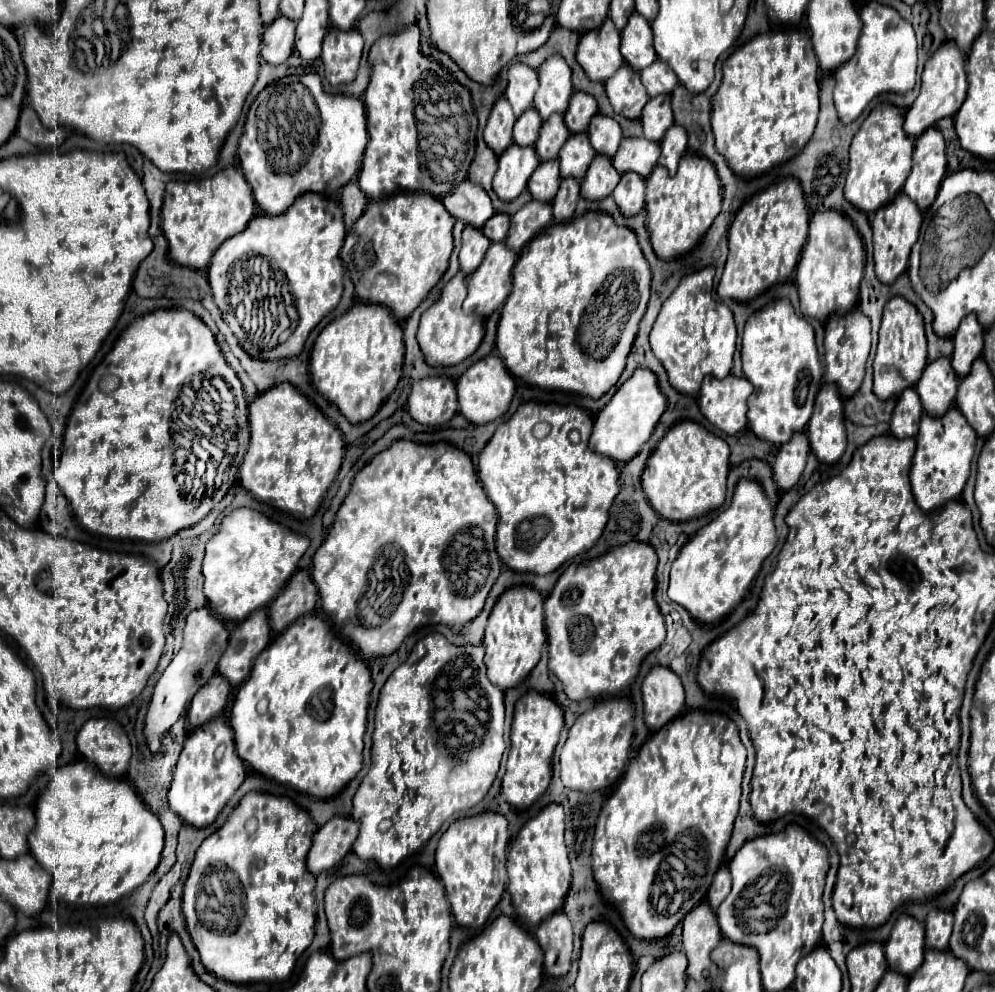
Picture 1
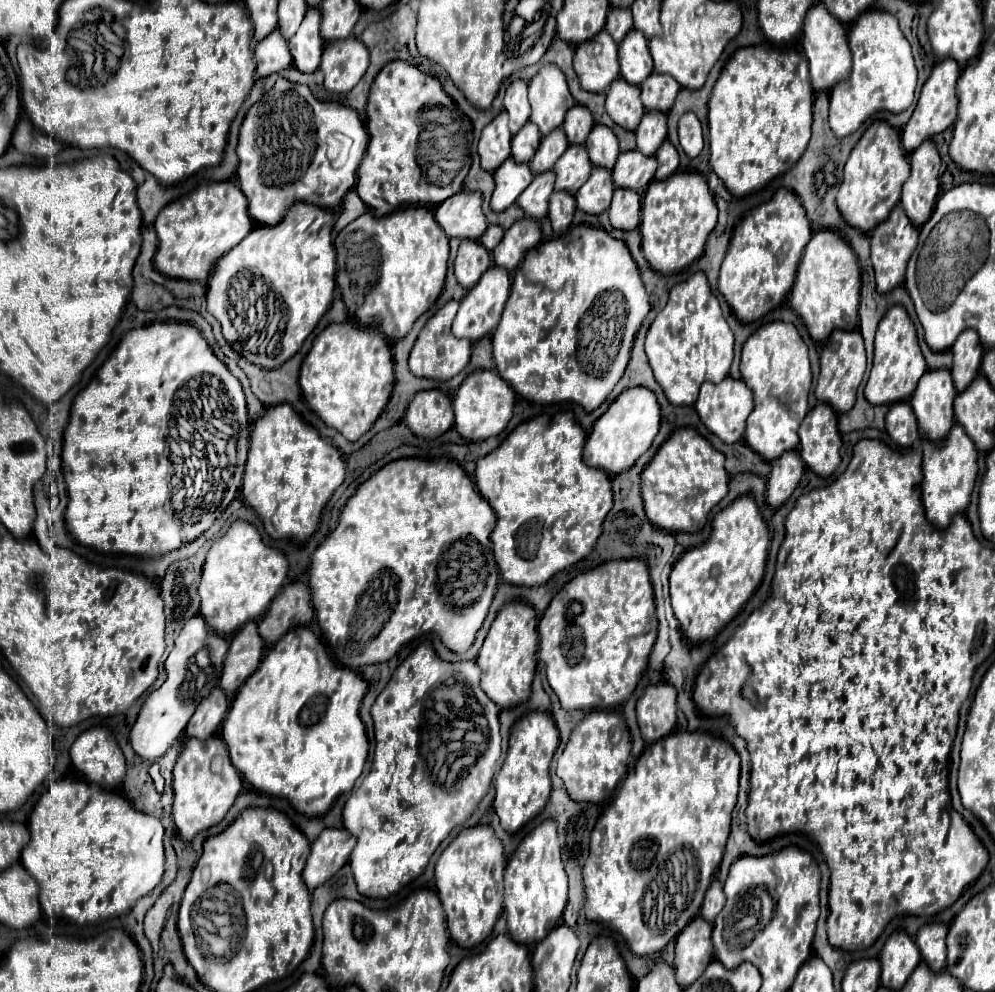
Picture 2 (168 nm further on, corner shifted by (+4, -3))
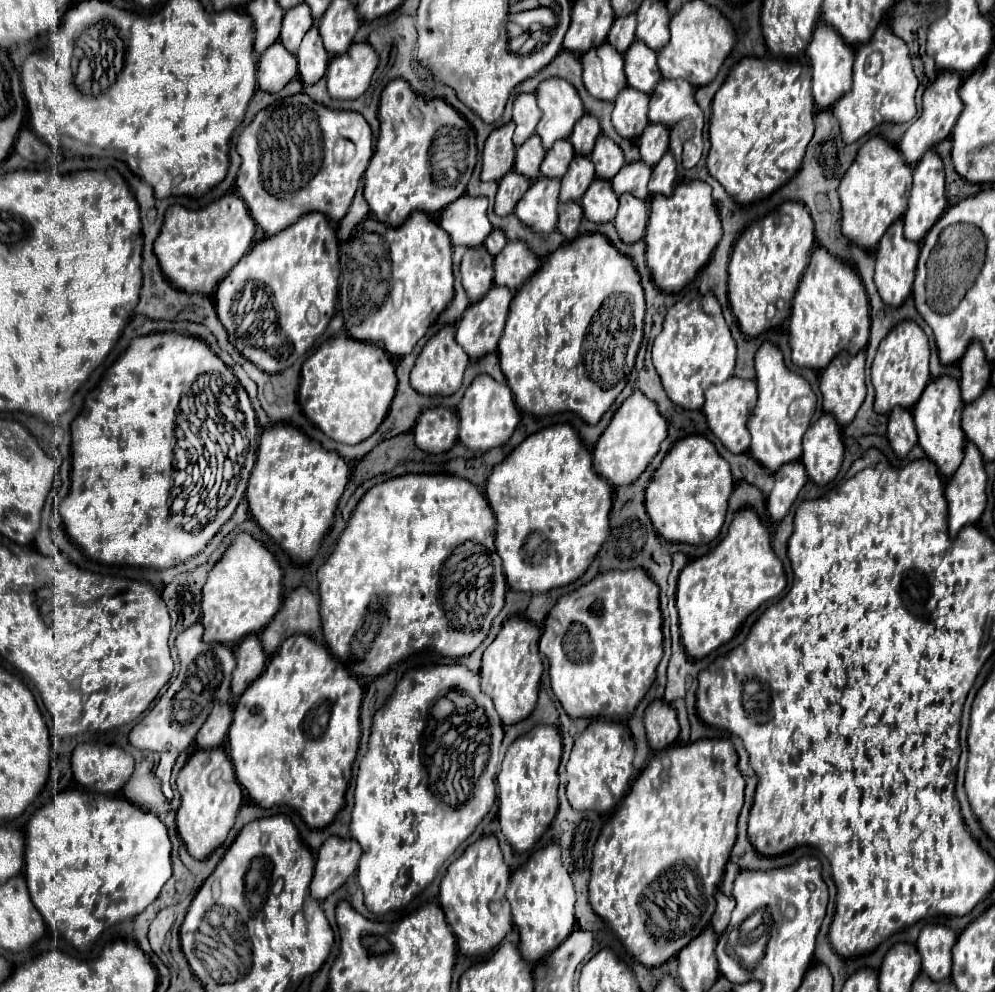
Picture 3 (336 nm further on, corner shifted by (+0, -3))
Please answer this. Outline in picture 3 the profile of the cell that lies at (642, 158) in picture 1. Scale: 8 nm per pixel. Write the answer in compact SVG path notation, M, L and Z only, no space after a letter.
M635 161L635 163L627 163L611 179L611 185L613 185L617 195L631 193L631 195L635 195L639 199L647 199L649 197L649 189L647 189L649 177L651 177L651 167L643 165L641 161Z

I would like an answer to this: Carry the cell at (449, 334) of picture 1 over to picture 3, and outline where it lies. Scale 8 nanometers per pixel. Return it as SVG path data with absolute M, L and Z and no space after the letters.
M447 325L435 337L431 337L419 353L411 371L411 387L421 395L453 395L461 387L467 363L467 353L463 353L455 341L455 327Z

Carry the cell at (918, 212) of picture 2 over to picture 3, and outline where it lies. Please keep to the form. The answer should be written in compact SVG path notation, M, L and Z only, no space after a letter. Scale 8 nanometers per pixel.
M929 149L923 159L915 165L913 169L913 189L911 189L911 197L909 197L909 209L903 215L903 223L905 223L905 237L909 241L921 243L923 237L929 233L929 229L937 223L937 219L943 215L947 207L947 197L945 197L945 175L943 175L943 161L939 159L939 155Z

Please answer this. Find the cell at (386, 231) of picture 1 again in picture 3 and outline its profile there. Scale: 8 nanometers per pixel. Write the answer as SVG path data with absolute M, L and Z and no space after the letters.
M413 213L407 225L393 229L381 221L363 221L351 237L341 243L341 315L345 319L347 333L357 341L369 341L381 345L393 357L405 357L413 351L417 341L427 333L429 325L451 303L455 295L453 287L453 245L429 215Z

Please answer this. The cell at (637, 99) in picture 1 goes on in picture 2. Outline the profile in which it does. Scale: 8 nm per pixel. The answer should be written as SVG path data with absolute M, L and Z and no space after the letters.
M619 77L607 89L605 109L617 125L623 125L623 129L635 131L645 113L645 107L639 101L639 87L629 85L627 81L623 81L623 77Z

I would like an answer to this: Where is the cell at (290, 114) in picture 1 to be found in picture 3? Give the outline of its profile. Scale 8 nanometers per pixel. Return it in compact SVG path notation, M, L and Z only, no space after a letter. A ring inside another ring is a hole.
M297 93L285 97L265 109L261 109L251 125L243 129L237 141L237 153L241 155L241 169L237 175L237 193L245 201L251 217L263 229L265 235L277 235L285 227L293 225L301 215L311 211L321 211L333 223L341 221L353 201L359 187L363 171L371 159L371 127L357 111L335 111L325 105L315 103L309 95ZM339 139L349 139L355 143L355 157L349 163L337 163L333 159L333 147Z

